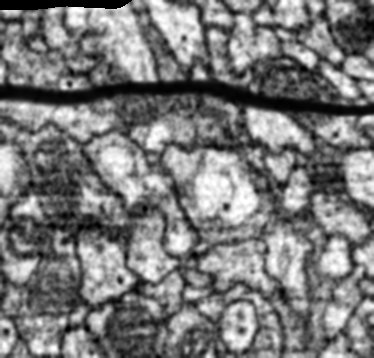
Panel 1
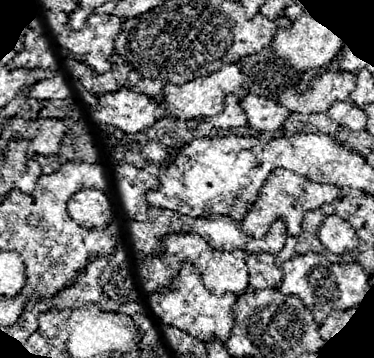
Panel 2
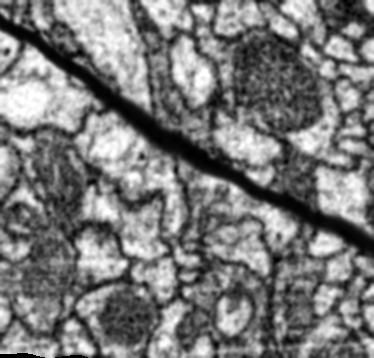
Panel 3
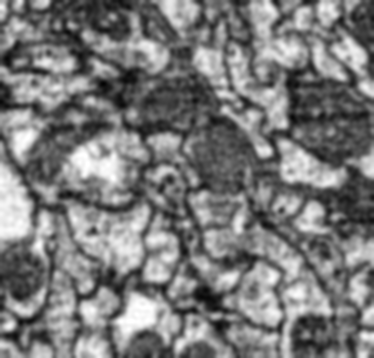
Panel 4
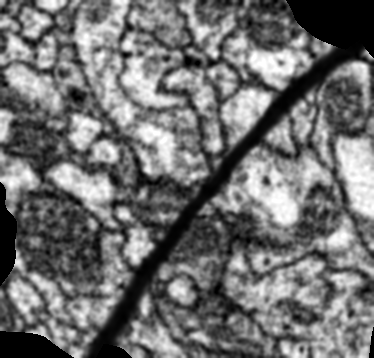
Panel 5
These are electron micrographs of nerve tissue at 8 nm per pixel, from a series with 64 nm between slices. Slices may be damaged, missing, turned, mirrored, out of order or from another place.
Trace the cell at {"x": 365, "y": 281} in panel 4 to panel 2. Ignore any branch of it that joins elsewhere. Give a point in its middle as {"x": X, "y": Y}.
{"x": 351, "y": 117}

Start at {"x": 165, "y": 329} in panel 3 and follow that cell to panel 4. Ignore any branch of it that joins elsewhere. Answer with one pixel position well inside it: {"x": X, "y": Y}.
{"x": 200, "y": 355}

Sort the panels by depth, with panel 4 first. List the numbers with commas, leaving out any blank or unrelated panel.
4, 5, 2, 1, 3

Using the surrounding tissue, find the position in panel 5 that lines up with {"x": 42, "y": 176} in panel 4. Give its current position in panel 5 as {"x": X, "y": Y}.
{"x": 325, "y": 201}

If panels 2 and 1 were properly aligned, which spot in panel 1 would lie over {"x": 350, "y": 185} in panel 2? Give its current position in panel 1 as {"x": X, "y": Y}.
{"x": 286, "y": 306}

